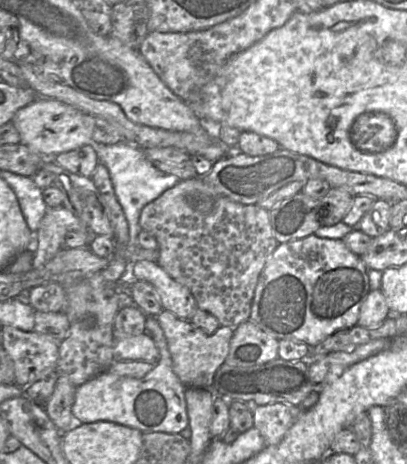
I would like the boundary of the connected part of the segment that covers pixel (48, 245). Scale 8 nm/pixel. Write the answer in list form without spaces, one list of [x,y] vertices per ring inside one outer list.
[[[64,206],[57,208],[47,207],[45,215],[40,221],[38,230],[35,232],[36,250],[33,253],[32,269],[43,266],[45,263],[50,261],[60,249],[63,248],[65,235],[69,231],[86,233],[92,237],[92,234],[89,232],[85,224]]]

